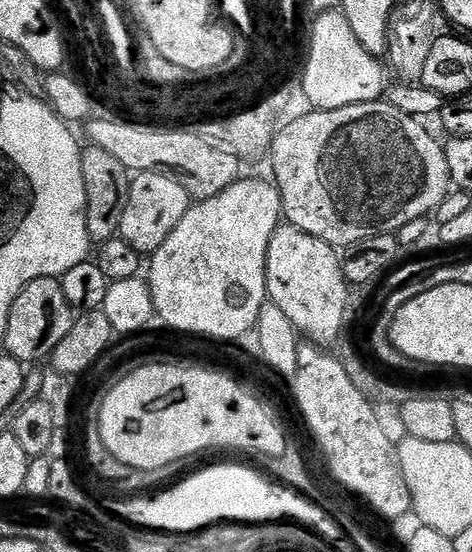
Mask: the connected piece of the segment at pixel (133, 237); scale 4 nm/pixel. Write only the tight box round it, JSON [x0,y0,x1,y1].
[119,172,192,254]

